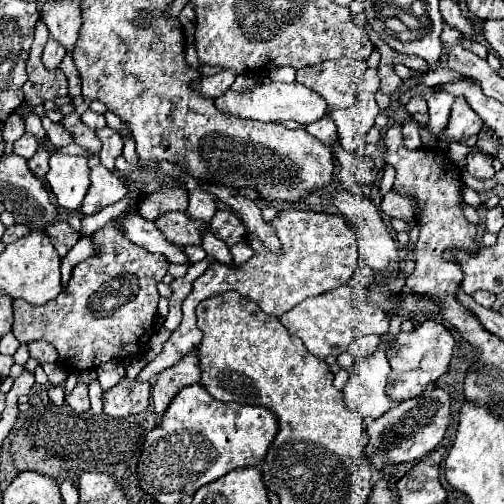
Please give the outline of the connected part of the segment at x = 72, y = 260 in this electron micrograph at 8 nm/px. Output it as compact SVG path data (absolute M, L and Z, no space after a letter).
M82 235L80 241L74 245L72 251L68 251L68 255L62 259L62 285L66 287L72 269L84 261L86 257L94 257L96 251L96 243L94 243L94 235Z

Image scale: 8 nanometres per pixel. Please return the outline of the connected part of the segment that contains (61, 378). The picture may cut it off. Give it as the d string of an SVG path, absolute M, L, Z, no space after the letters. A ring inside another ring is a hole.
M46 363L46 365L42 365L42 367L44 367L44 373L48 375L48 383L50 383L52 387L62 385L62 383L66 381L66 371L64 371L58 363Z

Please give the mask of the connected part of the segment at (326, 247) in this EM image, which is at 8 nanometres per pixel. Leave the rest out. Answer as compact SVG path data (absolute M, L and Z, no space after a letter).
M282 211L272 221L272 225L282 241L282 255L274 257L274 253L266 253L266 249L262 249L262 245L258 245L258 241L254 241L254 237L248 235L248 241L252 243L256 253L248 263L240 267L228 267L228 265L218 265L218 261L214 261L206 269L206 273L194 281L194 289L182 305L184 319L180 327L172 333L162 353L138 373L136 381L150 381L154 375L160 373L160 369L174 365L180 357L186 355L188 349L194 349L196 345L200 345L202 331L196 325L194 309L202 299L234 289L242 293L244 297L250 297L252 301L256 301L264 313L280 317L294 305L302 303L306 297L322 295L326 291L336 289L338 285L348 283L354 271L358 269L358 263L360 263L358 235L354 233L354 229L348 225L348 221L342 215L316 213L316 211Z

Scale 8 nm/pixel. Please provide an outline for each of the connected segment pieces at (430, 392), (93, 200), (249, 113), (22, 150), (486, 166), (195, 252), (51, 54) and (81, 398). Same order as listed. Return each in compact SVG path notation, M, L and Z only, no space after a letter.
M430 383L420 397L398 403L394 409L390 409L390 413L386 413L386 417L380 417L378 421L372 421L366 427L366 433L370 437L370 443L366 447L366 459L378 471L382 471L388 465L422 459L424 455L434 451L444 439L450 421L450 407L452 407L450 393Z
M75 142L69 145L58 148L53 146L53 152L63 153L67 155L84 156L88 159L88 165L90 165L90 193L86 195L86 199L82 201L82 207L80 211L84 215L92 215L92 213L98 213L100 209L120 201L122 197L128 195L128 185L124 179L120 179L116 173L108 171L106 167L100 165L98 155L93 155L86 151L83 147Z
M264 83L252 91L246 93L236 93L236 91L226 91L218 99L214 99L216 107L224 113L242 117L242 119L258 119L258 121L282 121L282 119L294 119L302 125L316 123L318 119L328 115L328 105L326 101L314 91L308 89L306 85L300 83Z
M24 133L16 143L14 143L14 153L24 157L24 159L30 159L36 151L40 149L40 143L38 139L32 135L32 133Z
M472 151L468 157L466 157L466 163L462 167L464 173L476 177L476 179L492 179L494 177L494 167L492 167L492 159L480 151Z
M186 245L182 247L184 249L184 255L190 263L196 263L196 261L202 261L206 257L206 251L200 247L200 245Z
M48 39L46 47L44 47L44 57L42 57L42 61L44 61L46 69L54 71L54 69L60 67L64 55L66 55L66 49L62 49L62 45L58 45L54 39Z
M76 385L72 393L66 395L66 403L76 411L76 413L86 413L90 411L90 397L88 397L88 387L86 385Z

